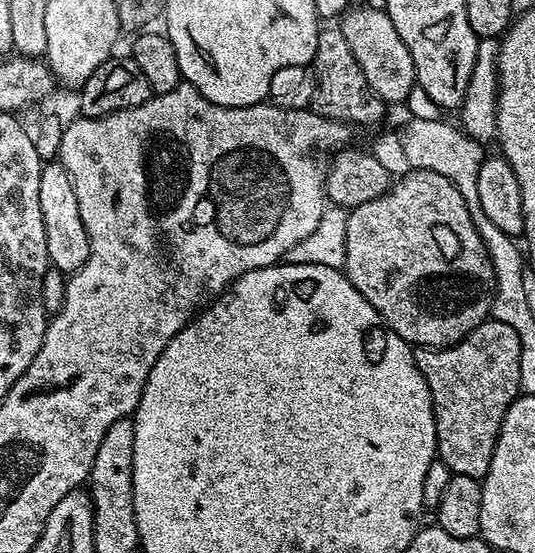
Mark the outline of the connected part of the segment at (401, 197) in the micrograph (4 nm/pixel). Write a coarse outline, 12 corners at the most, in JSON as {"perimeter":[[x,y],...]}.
{"perimeter":[[451,179],[348,210],[343,272],[414,347],[490,316],[495,273]]}

